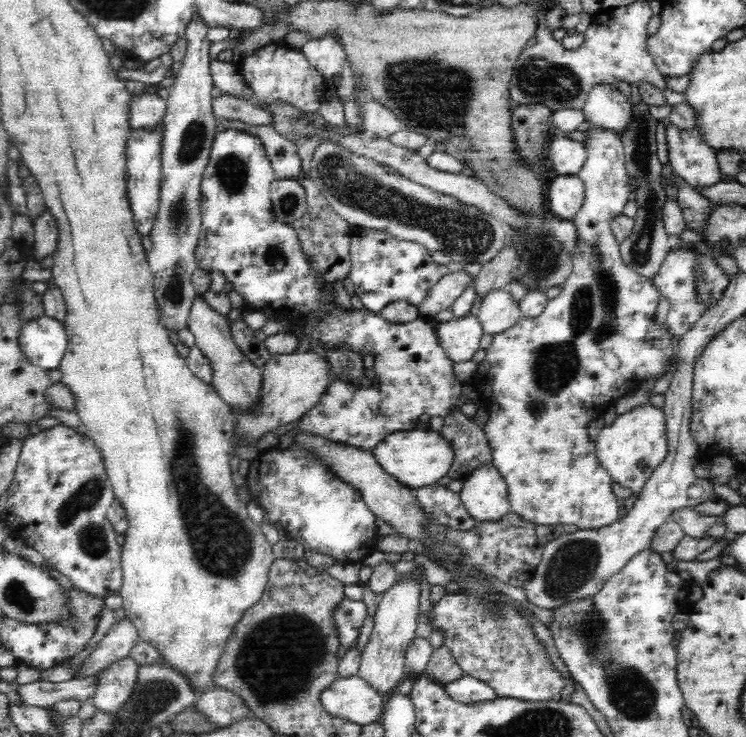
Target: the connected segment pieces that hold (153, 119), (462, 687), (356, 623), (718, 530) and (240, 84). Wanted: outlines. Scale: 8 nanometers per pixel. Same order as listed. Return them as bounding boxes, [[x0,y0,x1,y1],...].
[[129,93,167,131],[444,675,498,705],[334,597,366,659],[670,507,729,541],[209,58,253,104]]

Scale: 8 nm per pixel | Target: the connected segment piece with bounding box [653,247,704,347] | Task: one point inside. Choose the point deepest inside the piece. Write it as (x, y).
(675, 281)

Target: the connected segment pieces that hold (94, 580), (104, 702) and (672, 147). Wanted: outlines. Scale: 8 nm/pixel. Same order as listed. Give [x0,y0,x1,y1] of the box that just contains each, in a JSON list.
[[4,425,123,598],[93,656,138,712],[666,123,722,190]]

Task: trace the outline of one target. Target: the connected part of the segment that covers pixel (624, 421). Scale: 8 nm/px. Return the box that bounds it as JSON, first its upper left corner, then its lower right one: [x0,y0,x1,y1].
[596,405,668,493]

